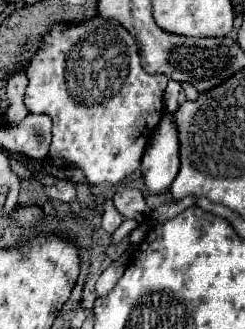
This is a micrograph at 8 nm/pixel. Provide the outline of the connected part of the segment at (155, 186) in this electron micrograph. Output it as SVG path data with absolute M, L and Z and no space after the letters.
M165 115L143 155L143 179L151 193L163 193L179 173L179 135L173 117Z

